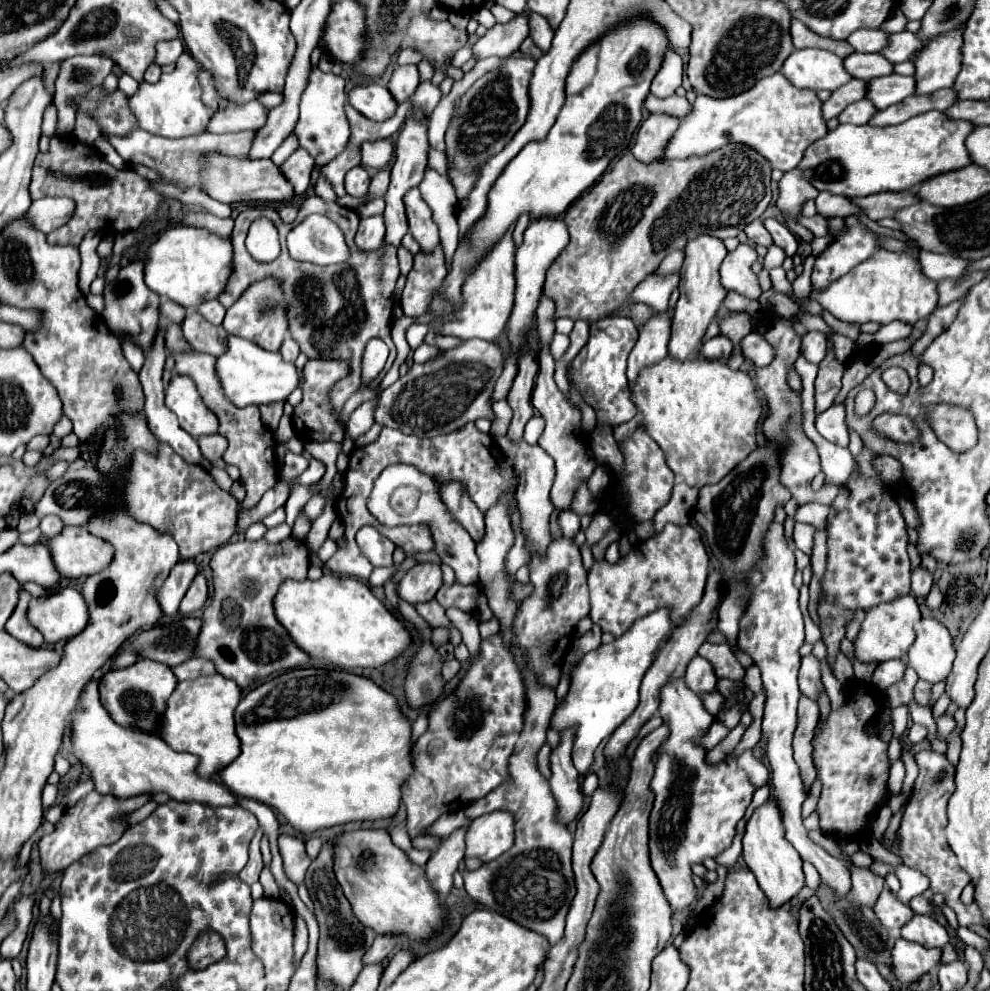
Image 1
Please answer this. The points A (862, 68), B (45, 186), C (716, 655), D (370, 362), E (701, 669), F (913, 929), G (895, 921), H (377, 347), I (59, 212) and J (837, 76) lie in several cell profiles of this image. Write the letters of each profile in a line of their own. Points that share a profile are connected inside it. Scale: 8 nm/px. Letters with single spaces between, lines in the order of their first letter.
A
B
C
D H
E
F
G
I
J

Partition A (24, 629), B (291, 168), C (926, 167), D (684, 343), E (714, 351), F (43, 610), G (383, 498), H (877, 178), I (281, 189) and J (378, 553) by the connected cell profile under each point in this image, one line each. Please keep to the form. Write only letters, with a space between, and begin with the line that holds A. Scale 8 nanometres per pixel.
A
B
C H
D
E
F
G
I
J

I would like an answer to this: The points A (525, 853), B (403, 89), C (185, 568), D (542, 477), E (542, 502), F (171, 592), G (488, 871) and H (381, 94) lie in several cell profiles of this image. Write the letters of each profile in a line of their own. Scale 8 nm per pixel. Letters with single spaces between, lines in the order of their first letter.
A G
B
C F
D E
H

